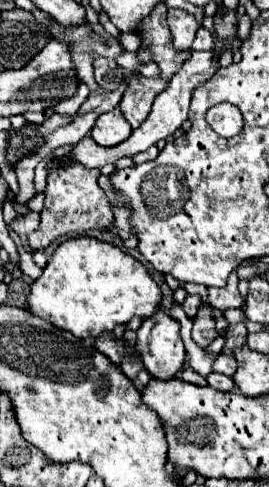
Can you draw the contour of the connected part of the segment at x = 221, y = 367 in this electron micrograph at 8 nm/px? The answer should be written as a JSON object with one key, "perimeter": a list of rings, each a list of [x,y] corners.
{"perimeter":[[[219,355],[219,357],[213,361],[213,371],[215,371],[215,373],[229,375],[229,377],[235,375],[237,367],[239,367],[239,363],[235,363],[233,357],[221,357],[221,355]]]}

